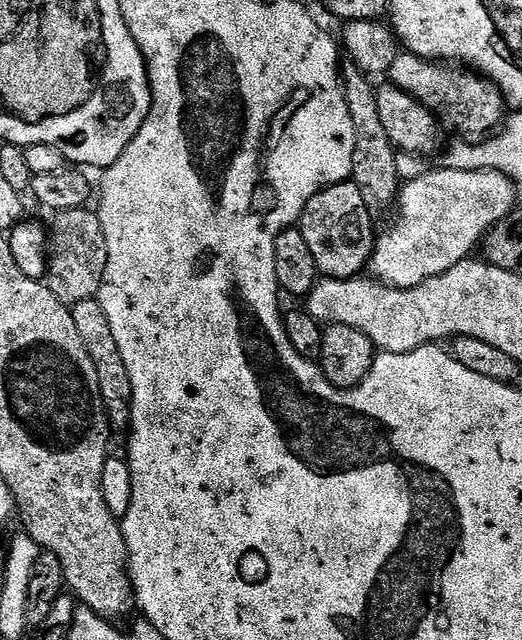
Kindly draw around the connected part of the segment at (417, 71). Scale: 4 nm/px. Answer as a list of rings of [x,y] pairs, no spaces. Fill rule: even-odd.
[[[404,50],[396,57],[390,80],[406,94],[422,101],[426,107],[439,110],[442,116],[442,111],[444,111],[443,119],[445,121],[448,119],[460,131],[457,133],[461,137],[484,138],[495,133],[505,123],[504,95],[500,93],[499,88],[493,86],[487,79],[481,78],[475,71],[465,70],[460,66],[445,66],[440,62],[423,60],[421,56]]]

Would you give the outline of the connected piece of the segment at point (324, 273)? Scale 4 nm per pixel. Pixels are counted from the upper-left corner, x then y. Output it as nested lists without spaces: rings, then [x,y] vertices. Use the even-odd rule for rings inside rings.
[[[351,182],[332,184],[310,198],[298,229],[305,236],[321,277],[351,280],[369,267],[378,239],[377,229],[372,229],[372,216],[373,209],[369,208],[362,190]]]

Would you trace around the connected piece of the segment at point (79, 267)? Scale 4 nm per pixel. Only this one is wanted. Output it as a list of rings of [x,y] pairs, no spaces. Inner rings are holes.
[[[91,207],[62,210],[53,215],[52,228],[47,237],[47,277],[48,289],[66,305],[83,300],[95,300],[104,285],[104,275],[108,265],[106,234],[102,222]]]

